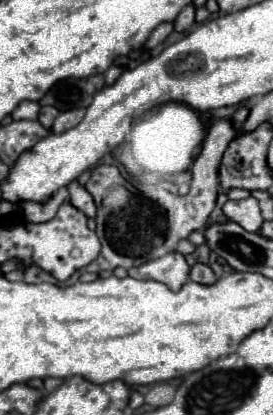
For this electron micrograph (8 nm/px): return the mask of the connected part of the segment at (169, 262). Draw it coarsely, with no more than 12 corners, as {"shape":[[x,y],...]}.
{"shape":[[179,252],[131,268],[129,276],[155,280],[179,292],[189,264]]}

